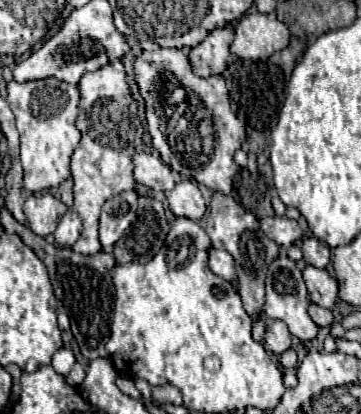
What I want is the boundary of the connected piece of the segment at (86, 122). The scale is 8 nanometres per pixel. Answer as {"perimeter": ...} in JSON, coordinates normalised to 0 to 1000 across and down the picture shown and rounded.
{"perimeter":[[[316,147],[260,176],[238,176],[216,210],[222,273],[211,283],[211,307],[227,321],[227,336],[194,384],[194,403],[205,432],[205,510],[222,519],[230,553],[194,601],[227,616],[263,616],[283,606],[271,582],[277,500],[332,461],[377,457],[377,432],[366,428],[366,374],[377,370],[377,355],[393,350],[404,312],[382,283],[382,249],[360,225],[338,147]]]}

